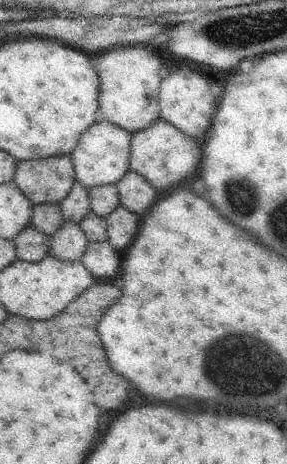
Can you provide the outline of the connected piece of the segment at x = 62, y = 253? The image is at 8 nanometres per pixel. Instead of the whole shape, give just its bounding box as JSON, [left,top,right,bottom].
[50,222,89,261]

